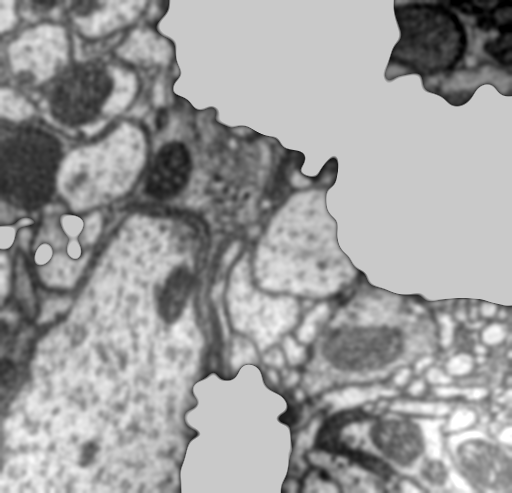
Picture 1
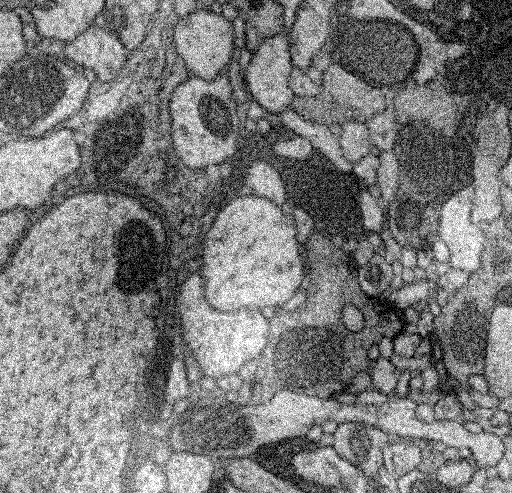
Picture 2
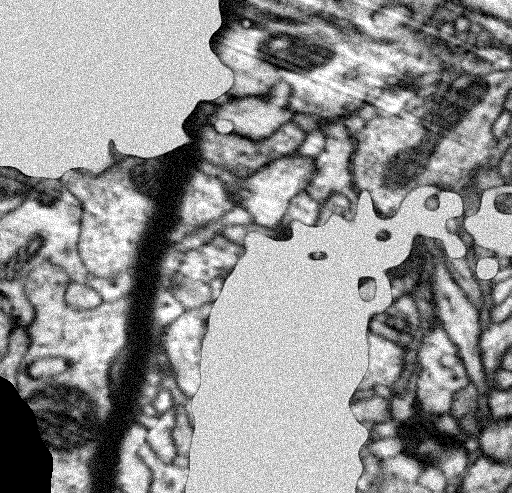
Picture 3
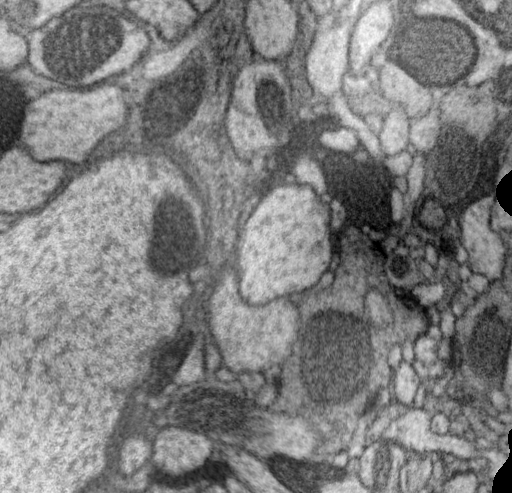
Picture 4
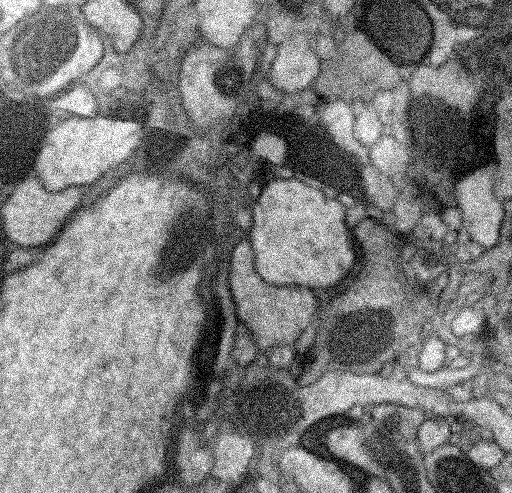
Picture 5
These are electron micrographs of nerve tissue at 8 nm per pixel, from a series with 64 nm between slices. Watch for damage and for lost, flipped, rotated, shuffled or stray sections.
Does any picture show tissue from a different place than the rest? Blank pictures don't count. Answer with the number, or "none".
3

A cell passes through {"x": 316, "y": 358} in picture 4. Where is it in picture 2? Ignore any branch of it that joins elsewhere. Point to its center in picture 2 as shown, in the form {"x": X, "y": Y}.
{"x": 311, "y": 351}

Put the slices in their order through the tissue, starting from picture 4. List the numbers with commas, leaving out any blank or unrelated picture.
4, 2, 5, 1

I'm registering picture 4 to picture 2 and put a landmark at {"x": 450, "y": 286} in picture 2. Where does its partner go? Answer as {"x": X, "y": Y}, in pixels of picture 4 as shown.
{"x": 471, "y": 290}

